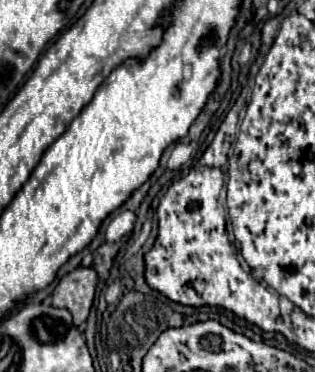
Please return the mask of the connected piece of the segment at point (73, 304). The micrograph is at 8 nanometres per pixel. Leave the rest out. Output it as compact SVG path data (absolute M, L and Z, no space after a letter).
M76 268L74 272L68 272L60 284L56 286L52 294L52 304L58 308L68 308L74 316L74 324L84 330L86 318L92 310L94 294L96 294L98 274L94 268Z

